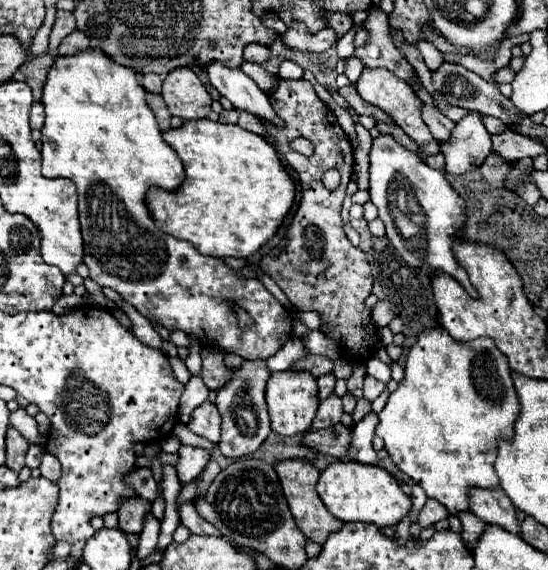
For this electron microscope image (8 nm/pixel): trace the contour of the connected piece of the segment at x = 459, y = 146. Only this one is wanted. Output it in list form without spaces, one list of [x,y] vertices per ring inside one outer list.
[[[470,111],[460,123],[456,123],[450,139],[440,143],[440,153],[446,159],[446,173],[464,175],[480,167],[492,153],[490,133],[482,125],[482,115]]]

